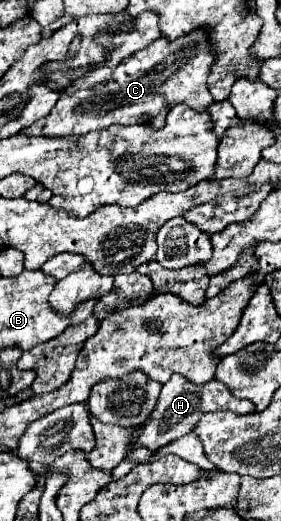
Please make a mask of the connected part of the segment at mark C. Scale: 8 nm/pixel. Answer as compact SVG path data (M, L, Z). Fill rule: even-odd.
M204 29L192 31L176 41L164 37L150 43L146 49L132 53L126 61L120 61L112 77L92 89L80 89L72 95L60 95L50 111L50 137L86 135L90 131L106 129L110 125L134 125L146 115L154 117L164 105L190 105L196 111L204 111L212 105L206 77L216 59L208 49L208 33Z

